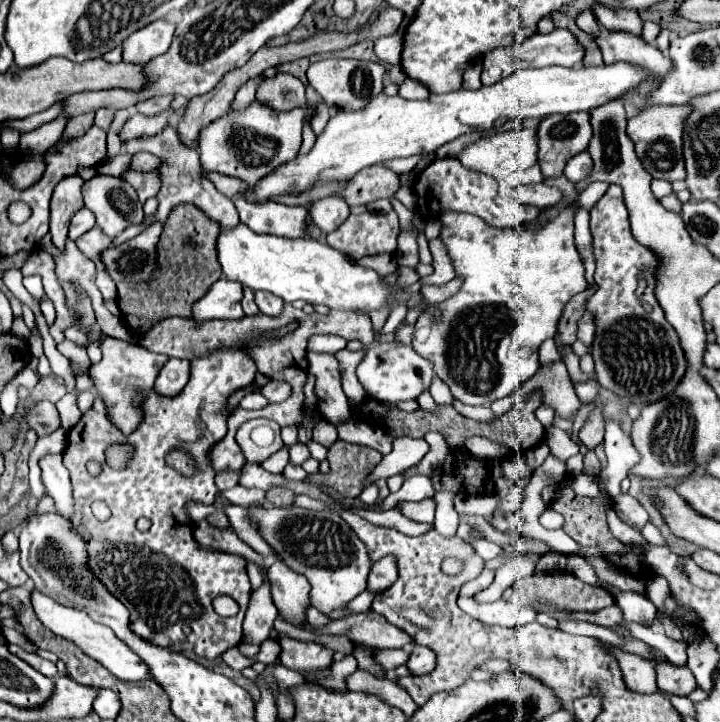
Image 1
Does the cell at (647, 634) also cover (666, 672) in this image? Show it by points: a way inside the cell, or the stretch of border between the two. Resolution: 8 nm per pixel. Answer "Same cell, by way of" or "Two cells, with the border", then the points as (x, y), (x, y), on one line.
Two cells, with the border (656, 653), (661, 653), (669, 662), (672, 662), (677, 666), (686, 665)

